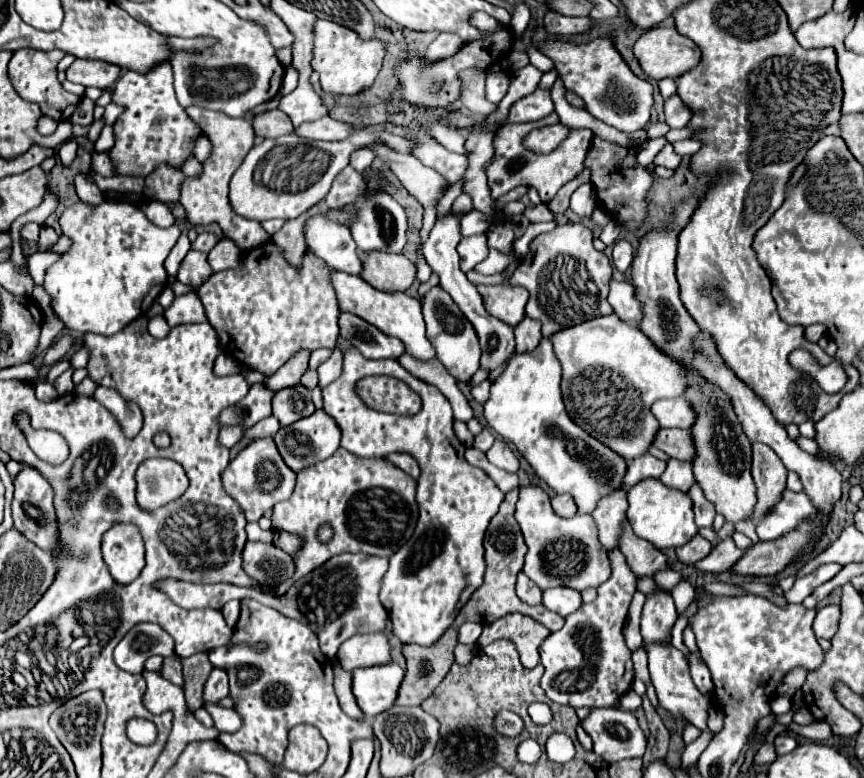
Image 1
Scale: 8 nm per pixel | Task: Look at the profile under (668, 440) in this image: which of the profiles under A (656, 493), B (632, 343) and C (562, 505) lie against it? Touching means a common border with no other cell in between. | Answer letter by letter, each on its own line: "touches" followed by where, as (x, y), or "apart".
A: apart
B: touches (654, 436)
C: apart

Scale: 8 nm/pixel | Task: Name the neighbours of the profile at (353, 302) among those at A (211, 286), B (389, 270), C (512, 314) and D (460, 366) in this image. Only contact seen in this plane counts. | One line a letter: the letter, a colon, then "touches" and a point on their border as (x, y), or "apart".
A: touches (333, 290)
B: touches (378, 288)
C: apart
D: touches (424, 328)

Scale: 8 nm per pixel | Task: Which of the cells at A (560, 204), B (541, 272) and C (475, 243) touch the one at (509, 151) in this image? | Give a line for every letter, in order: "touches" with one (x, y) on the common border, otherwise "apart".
A: touches (565, 184)
B: apart
C: apart

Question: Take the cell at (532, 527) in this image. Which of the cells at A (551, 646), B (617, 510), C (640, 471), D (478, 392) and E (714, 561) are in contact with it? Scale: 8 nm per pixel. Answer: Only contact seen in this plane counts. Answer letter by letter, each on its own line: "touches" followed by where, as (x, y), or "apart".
A: touches (611, 571)
B: touches (597, 535)
C: apart
D: apart
E: apart

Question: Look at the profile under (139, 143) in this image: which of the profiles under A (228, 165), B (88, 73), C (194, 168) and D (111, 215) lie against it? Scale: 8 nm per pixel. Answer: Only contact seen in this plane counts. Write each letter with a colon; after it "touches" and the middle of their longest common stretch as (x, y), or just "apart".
A: touches (193, 121)
B: touches (117, 79)
C: touches (184, 160)
D: apart

